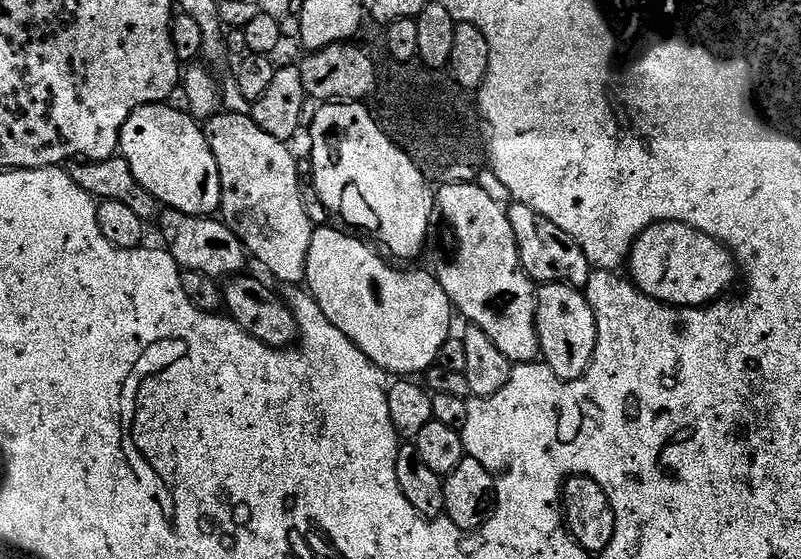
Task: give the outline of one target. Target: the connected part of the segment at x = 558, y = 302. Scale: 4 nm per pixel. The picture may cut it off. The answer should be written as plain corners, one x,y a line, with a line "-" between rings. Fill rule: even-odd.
545,284
536,293
536,329
543,363
560,380
577,380
588,373
596,349
596,315
587,295
568,284

